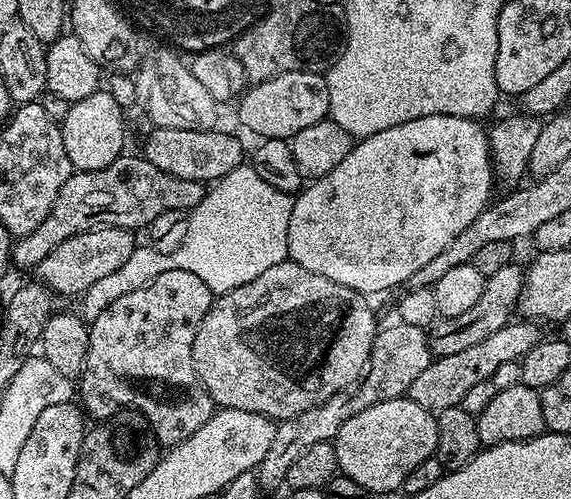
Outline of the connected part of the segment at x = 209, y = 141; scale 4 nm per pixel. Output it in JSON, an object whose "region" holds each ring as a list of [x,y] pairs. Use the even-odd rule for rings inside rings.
{"region":[[[155,127],[147,135],[141,154],[157,169],[167,171],[177,177],[195,179],[198,183],[207,185],[216,179],[233,173],[233,169],[244,166],[245,151],[243,143],[235,135],[226,135],[220,129],[198,131],[197,129],[169,129]]]}

